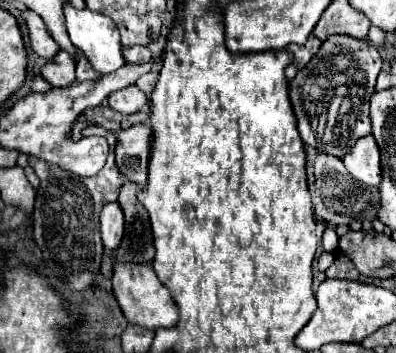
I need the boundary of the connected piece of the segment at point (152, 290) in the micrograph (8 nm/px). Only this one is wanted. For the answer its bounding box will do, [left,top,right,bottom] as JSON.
[112,257,178,329]

